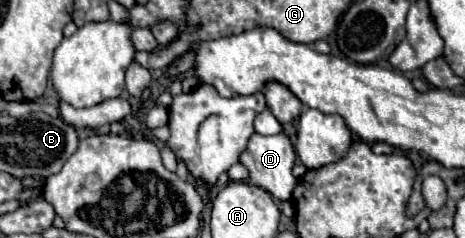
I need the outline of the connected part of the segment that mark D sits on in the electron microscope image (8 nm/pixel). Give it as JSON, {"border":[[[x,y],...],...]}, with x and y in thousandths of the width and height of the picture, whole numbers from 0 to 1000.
{"border":[[[546,555],[533,588],[529,630],[516,647],[516,681],[533,706],[538,723],[538,756],[568,790],[572,807],[581,807],[589,832],[598,840],[628,840],[628,798],[637,782],[637,748],[628,739],[628,697],[632,697],[637,647],[632,647],[632,613],[624,597],[624,580],[602,555],[589,571],[563,571],[555,555]]]}

